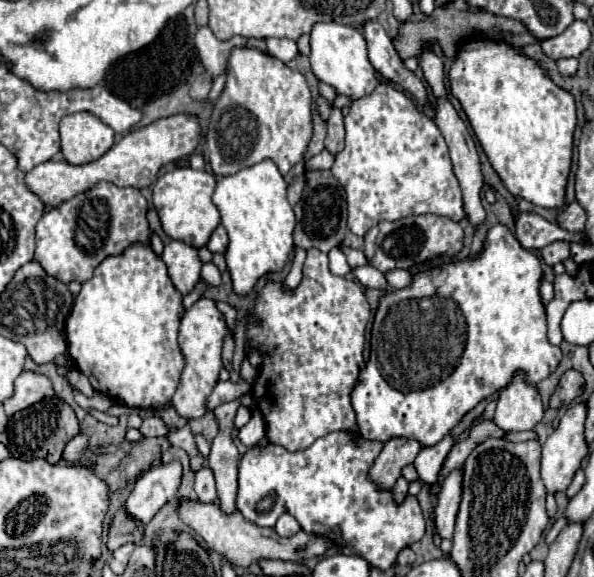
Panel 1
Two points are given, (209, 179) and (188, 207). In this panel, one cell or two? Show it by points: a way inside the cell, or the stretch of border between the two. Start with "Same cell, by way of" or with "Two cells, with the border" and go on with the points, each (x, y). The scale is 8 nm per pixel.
Same cell, by way of (189, 179)

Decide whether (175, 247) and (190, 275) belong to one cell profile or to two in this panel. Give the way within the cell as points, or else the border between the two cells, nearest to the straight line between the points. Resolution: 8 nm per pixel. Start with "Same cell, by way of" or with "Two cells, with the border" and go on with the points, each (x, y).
Same cell, by way of (192, 270)

